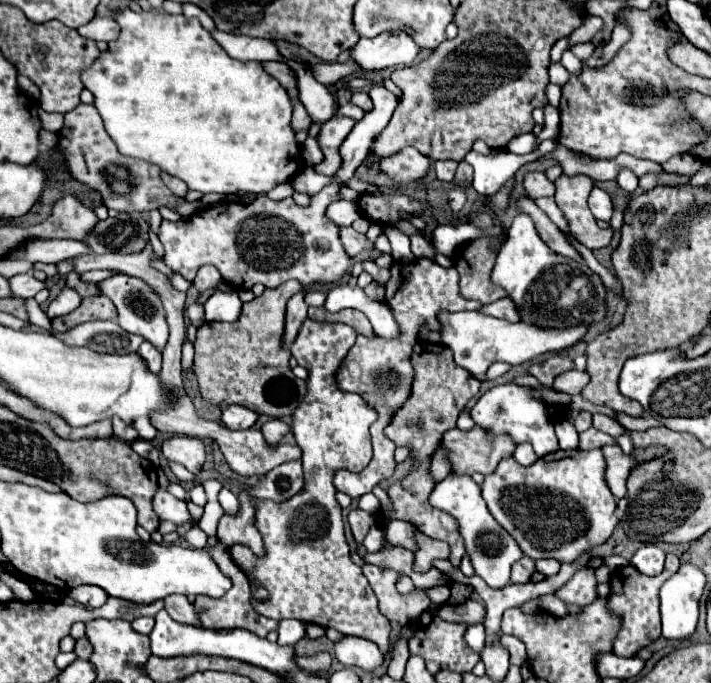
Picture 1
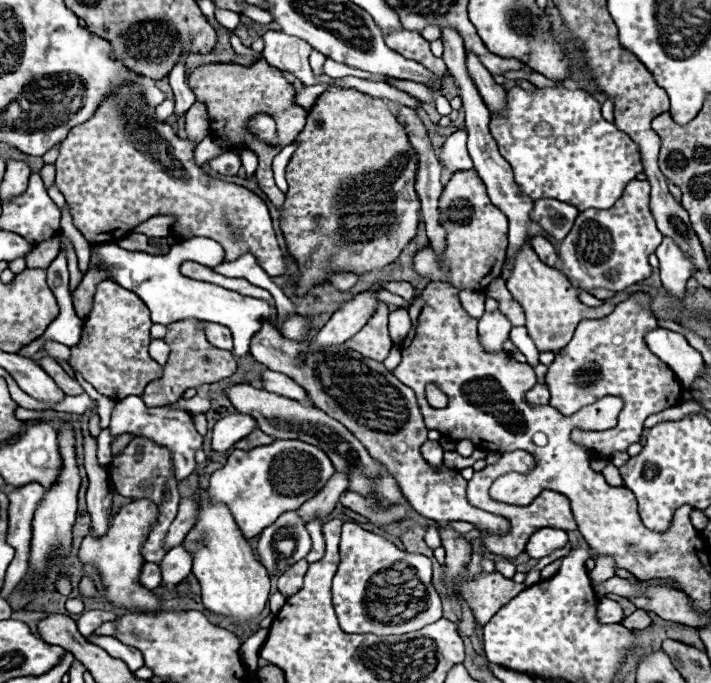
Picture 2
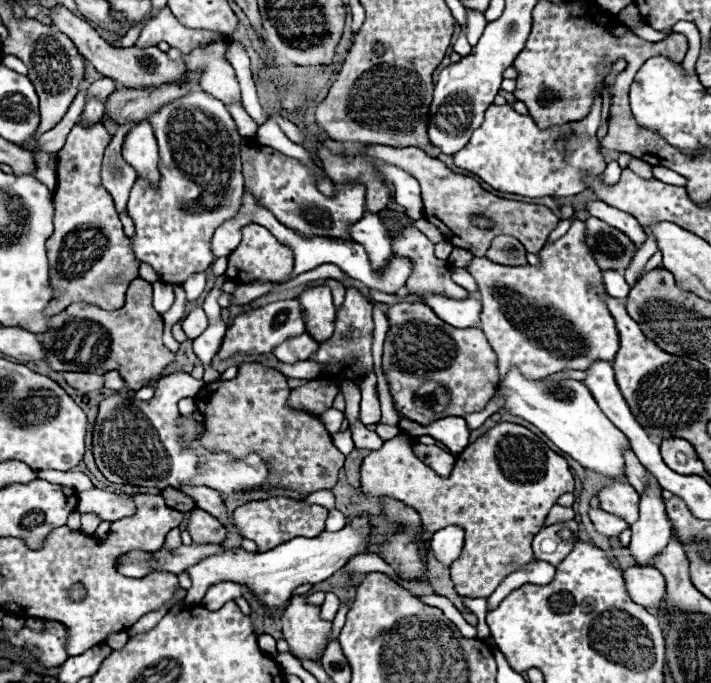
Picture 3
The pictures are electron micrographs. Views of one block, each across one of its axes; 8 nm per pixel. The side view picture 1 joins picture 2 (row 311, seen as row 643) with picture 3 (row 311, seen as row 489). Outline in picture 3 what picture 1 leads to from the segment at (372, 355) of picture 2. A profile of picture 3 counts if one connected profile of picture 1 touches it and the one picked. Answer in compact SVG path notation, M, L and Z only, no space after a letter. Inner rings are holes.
M326 286L306 288L300 294L300 306L302 306L306 332L310 332L310 336L314 336L318 342L326 340L326 336L330 336L330 332L334 330L332 326L336 316L330 288Z

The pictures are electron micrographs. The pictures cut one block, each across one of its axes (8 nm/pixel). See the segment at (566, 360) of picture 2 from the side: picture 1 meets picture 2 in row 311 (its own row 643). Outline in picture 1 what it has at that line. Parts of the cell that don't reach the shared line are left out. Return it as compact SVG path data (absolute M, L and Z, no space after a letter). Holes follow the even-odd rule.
M668 554L666 558L666 568L662 574L658 576L646 576L638 570L634 570L634 566L624 566L624 568L618 568L612 572L612 578L610 578L610 596L608 596L608 602L610 602L610 610L612 612L618 612L624 616L624 622L622 622L622 628L614 640L614 654L618 656L634 656L640 648L652 644L656 638L660 638L660 598L658 598L658 592L660 592L660 586L672 576L676 574L680 568L680 562L674 554Z

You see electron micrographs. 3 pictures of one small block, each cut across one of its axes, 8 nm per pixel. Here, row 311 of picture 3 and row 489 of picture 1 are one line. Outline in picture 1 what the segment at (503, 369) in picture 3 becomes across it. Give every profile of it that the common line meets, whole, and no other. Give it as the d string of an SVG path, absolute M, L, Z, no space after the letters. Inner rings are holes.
M556 450L538 458L532 466L520 466L512 456L502 458L498 468L484 478L482 498L494 520L518 542L520 550L532 558L554 558L558 562L574 562L582 552L606 542L614 532L618 518L614 516L616 500L604 482L604 458L600 450Z

